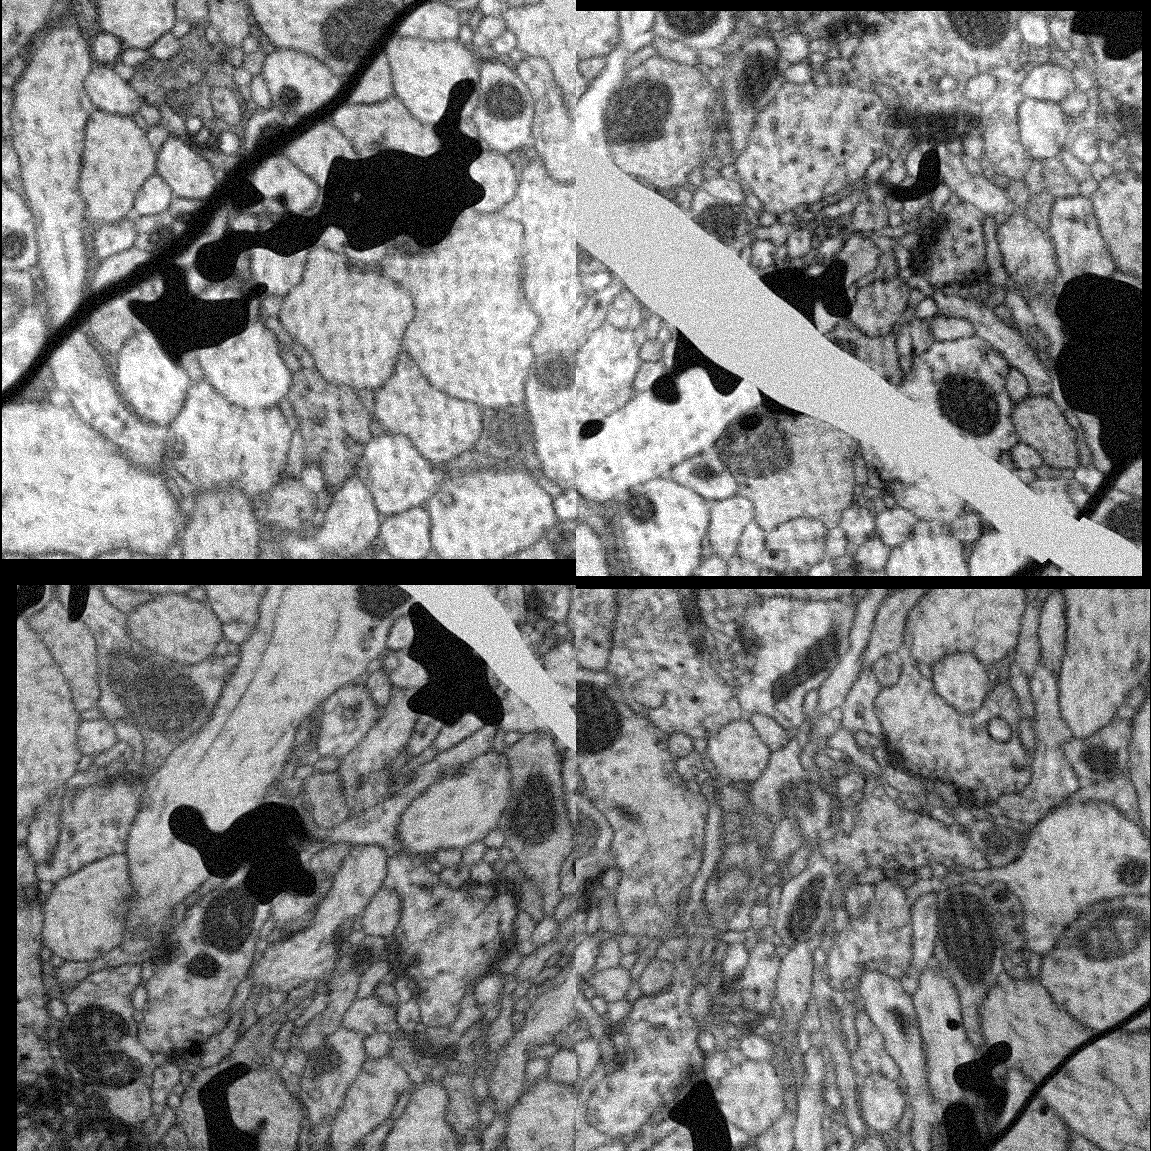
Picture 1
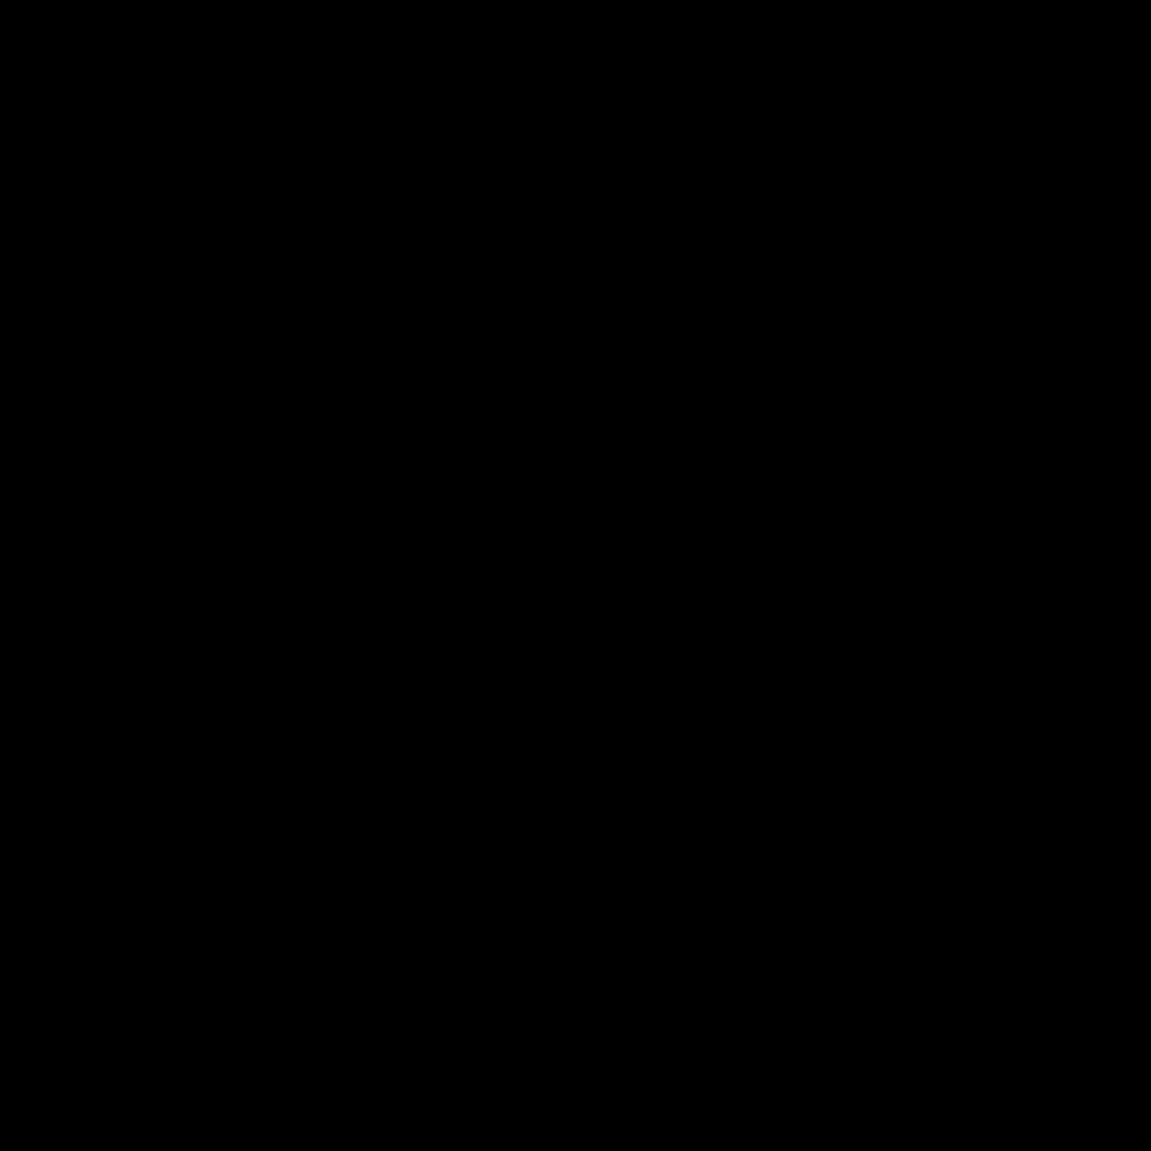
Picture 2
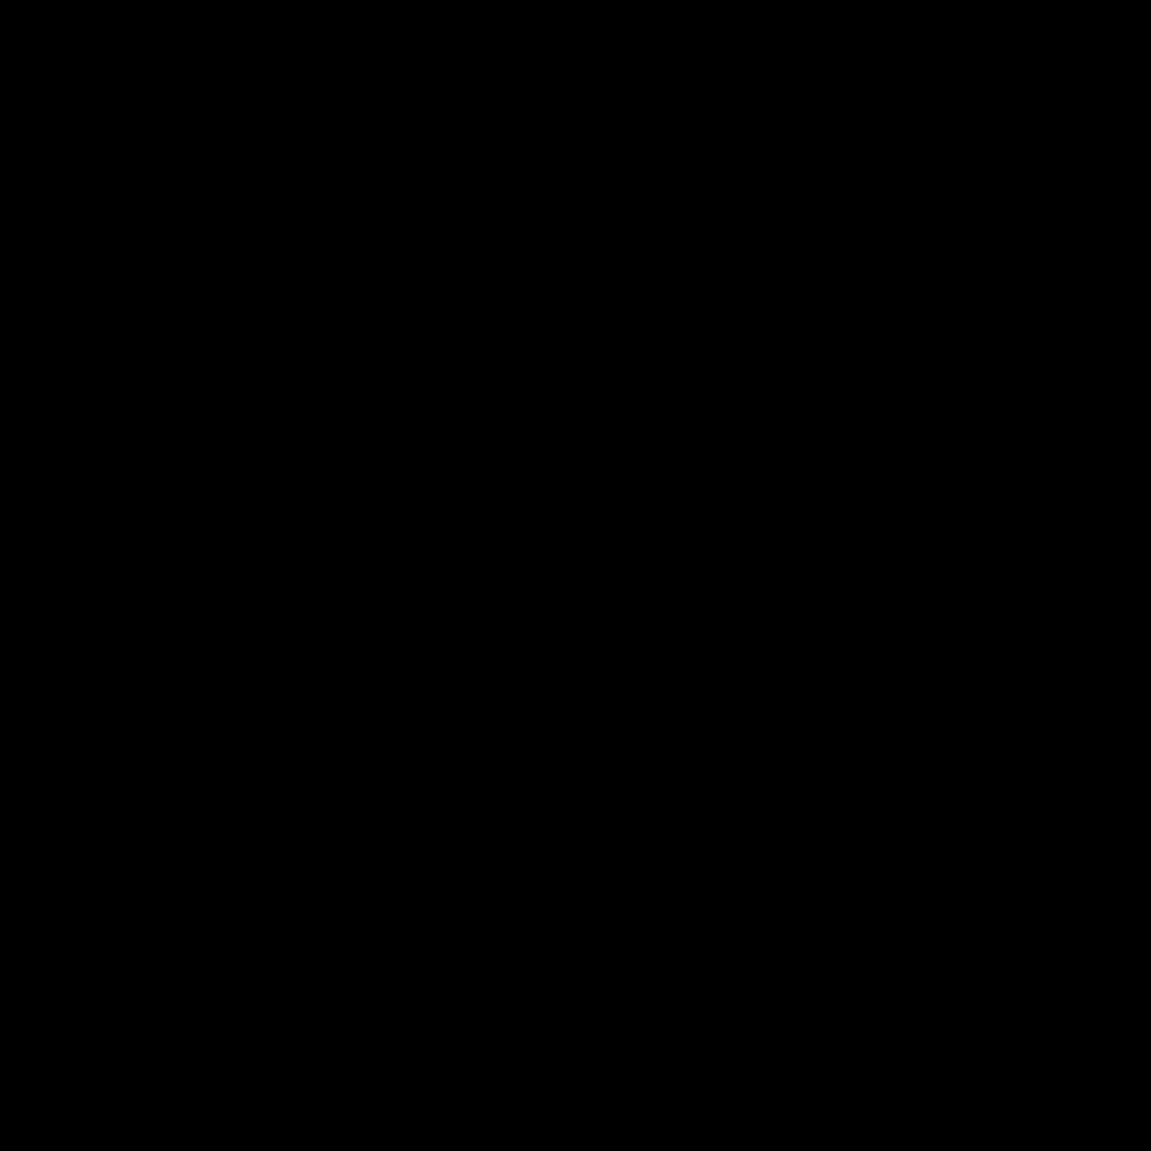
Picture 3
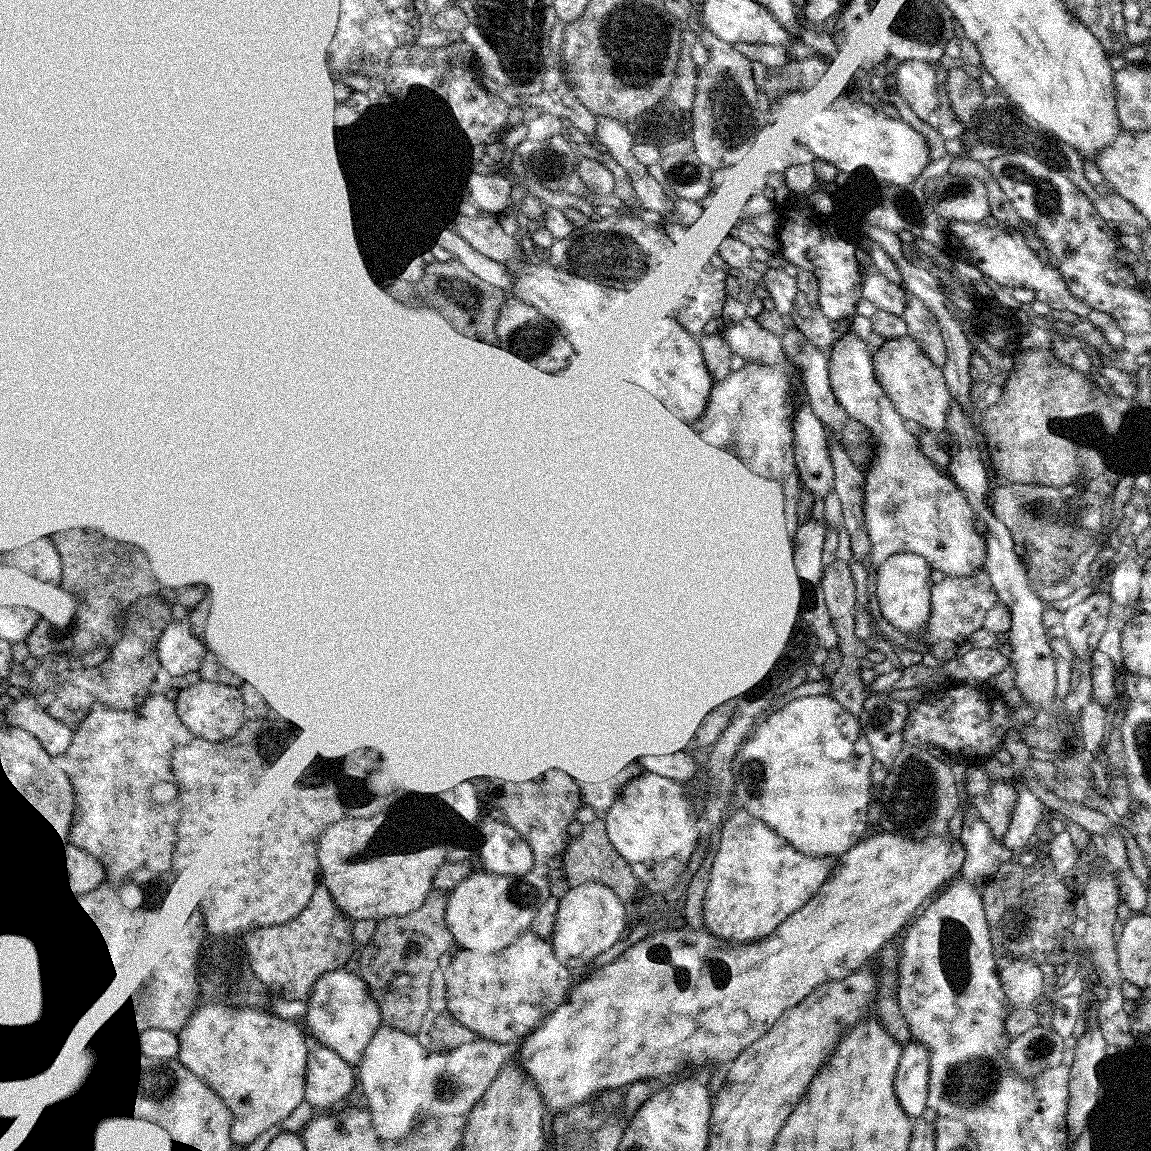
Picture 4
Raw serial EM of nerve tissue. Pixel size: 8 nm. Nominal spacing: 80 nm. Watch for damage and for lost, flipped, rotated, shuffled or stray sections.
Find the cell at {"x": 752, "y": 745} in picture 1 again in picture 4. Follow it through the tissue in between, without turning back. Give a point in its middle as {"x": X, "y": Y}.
{"x": 1149, "y": 648}

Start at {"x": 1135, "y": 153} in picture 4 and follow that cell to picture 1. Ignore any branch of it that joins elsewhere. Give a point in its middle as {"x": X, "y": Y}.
{"x": 87, "y": 913}

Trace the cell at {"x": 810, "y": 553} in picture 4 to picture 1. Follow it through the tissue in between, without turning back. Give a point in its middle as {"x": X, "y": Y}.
{"x": 1054, "y": 616}

